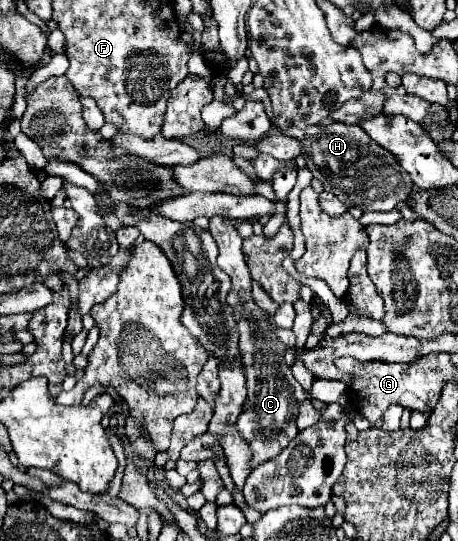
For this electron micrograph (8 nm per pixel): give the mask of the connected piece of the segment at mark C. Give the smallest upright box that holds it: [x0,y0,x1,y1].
[209,216,307,467]

